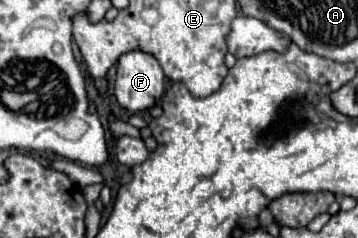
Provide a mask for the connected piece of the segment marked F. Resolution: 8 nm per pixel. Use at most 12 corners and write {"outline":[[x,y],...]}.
{"outline":[[127,51],[117,61],[115,97],[131,113],[165,91],[155,55]]}

